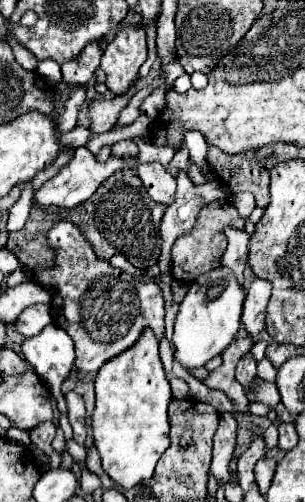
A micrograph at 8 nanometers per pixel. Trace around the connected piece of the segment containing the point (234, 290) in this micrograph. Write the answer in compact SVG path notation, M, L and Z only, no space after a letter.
M215 268L203 276L199 276L183 302L179 304L179 314L175 318L173 342L177 348L177 360L185 366L185 370L205 366L211 358L219 356L233 340L241 326L241 310L243 310L245 290L239 286L235 274L229 268Z

